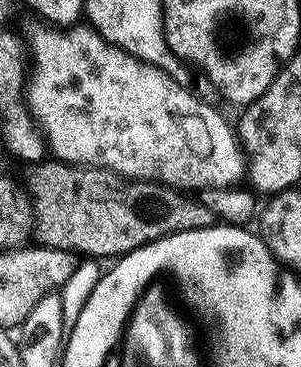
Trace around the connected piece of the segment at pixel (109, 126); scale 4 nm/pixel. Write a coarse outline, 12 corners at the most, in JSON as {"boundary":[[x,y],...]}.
{"boundary":[[89,26],[38,32],[30,112],[68,164],[233,188],[230,124]]}

